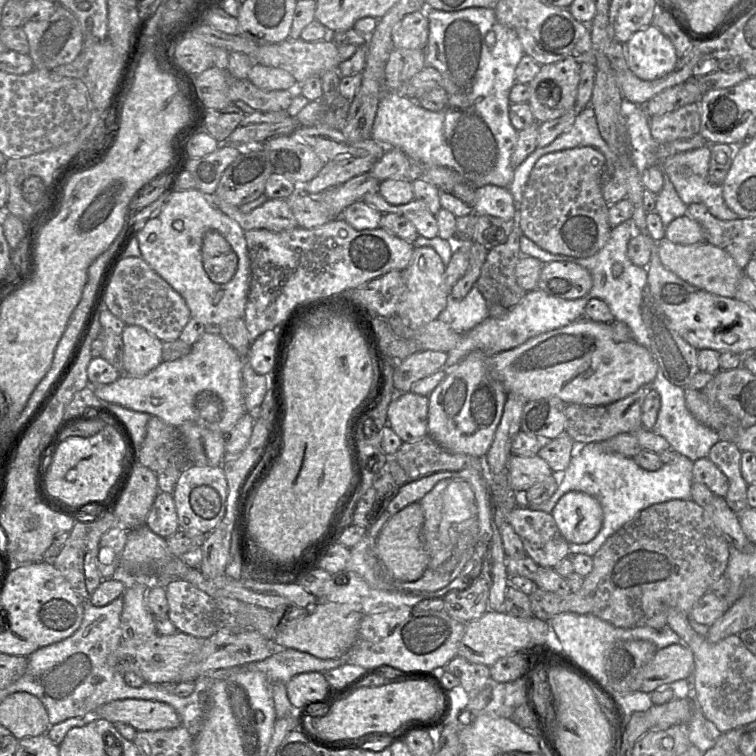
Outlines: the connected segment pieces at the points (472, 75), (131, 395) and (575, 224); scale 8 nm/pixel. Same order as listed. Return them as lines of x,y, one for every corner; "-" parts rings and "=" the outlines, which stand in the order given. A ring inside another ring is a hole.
471,7
454,12
427,8
426,14
429,20
426,66
435,68
441,74
442,88
448,95
448,103
443,110
433,112
416,101
399,96
397,92
384,90
370,139
386,147
400,149
414,163
452,169
475,188
493,185
508,189
515,171
511,165
511,156
518,140
518,131
510,121
509,95
516,83
516,68
525,55
521,41
514,29
497,21
493,7
-
489,32
493,32
496,38
493,46
486,42
=
208,329
192,345
187,355
174,361
161,362
146,376
136,378
121,374
111,384
92,387
95,396
102,402
148,413
174,427
193,422
225,434
247,413
242,393
243,364
244,358
217,330
=
584,146
548,153
534,165
523,191
517,224
523,235
541,249
552,254
587,258
600,251
607,243
611,226
608,221
609,206
602,197
606,158
595,147

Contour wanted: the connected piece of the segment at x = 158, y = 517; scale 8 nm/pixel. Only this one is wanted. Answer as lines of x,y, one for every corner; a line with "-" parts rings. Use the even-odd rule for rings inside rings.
159,492
147,516
145,525
162,538
169,538
179,530
172,494

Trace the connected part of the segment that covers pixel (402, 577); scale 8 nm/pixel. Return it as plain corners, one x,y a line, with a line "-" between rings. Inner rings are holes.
419,502
411,503
390,517
376,538
376,557
386,574
395,582
418,580
428,565
428,555
422,543
424,512

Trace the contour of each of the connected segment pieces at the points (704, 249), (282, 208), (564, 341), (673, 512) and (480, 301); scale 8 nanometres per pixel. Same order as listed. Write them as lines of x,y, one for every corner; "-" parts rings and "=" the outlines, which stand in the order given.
666,238
658,242
658,255
663,266
688,284
706,292
734,298
742,270
725,250
706,241
691,245
675,244
=
215,193
211,200
227,216
239,223
244,231
266,229
281,232
298,227
295,216
286,199
268,199
250,213
242,213
237,206
222,201
=
586,317
533,338
520,346
489,356
492,376
499,380
507,394
515,394
526,402
557,397
566,404
601,406
621,400
645,384
651,384
659,370
648,348
635,340
620,342
613,338
610,323
595,322
=
673,499
652,505
640,511
634,519
605,541
592,557
592,571
584,578
580,590
569,595
559,595
538,588
528,595
532,615
548,621
557,614
573,612
592,614
620,628
663,628
667,625
670,608
679,609
689,615
698,600
725,573
731,547
704,508
693,500
=
475,284
470,292
462,300
456,300
451,297
451,291
447,300
445,309
440,313
438,319
447,323
454,331
464,334
482,323
489,317
488,302
483,297
479,288

